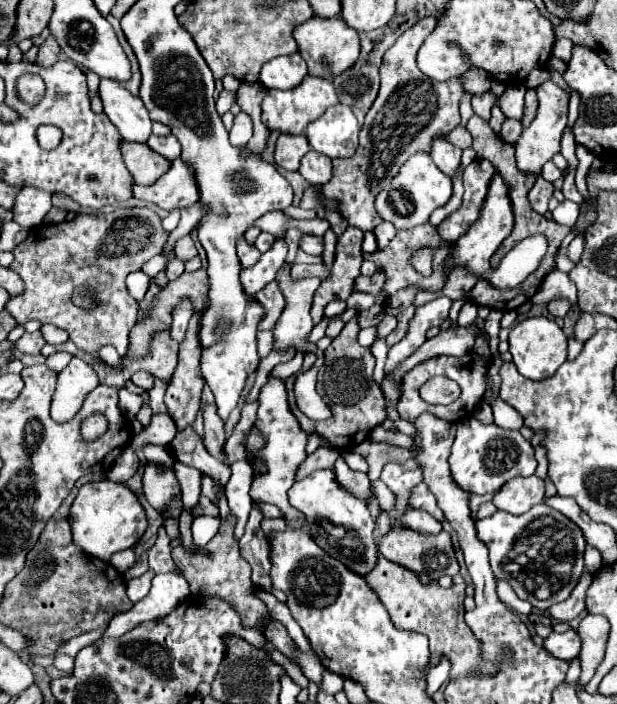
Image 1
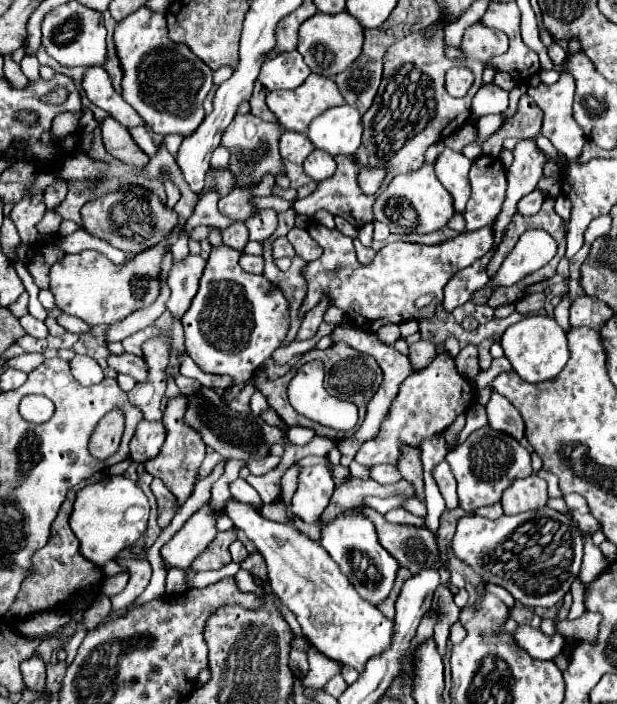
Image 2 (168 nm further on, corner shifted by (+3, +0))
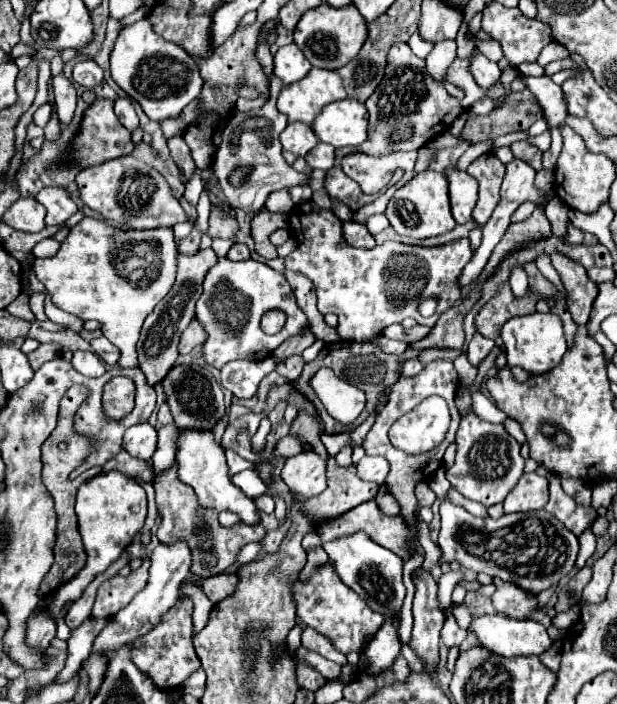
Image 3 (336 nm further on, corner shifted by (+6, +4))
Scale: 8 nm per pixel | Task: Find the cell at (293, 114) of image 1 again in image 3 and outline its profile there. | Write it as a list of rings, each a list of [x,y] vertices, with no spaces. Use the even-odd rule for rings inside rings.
[[[311,68],[303,80],[283,86],[277,98],[277,110],[285,114],[289,122],[311,124],[327,104],[343,98],[347,98],[347,92],[335,70]]]

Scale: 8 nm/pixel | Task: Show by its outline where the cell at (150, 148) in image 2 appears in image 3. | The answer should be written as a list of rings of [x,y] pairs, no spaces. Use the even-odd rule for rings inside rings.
[[[117,98],[115,100],[115,114],[129,132],[133,132],[139,126],[139,116],[137,116],[129,98]]]

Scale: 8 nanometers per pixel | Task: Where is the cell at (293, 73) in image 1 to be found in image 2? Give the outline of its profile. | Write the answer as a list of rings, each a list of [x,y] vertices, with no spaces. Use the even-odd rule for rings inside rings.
[[[284,52],[272,60],[266,60],[260,70],[260,84],[268,90],[294,90],[310,74],[310,68],[302,60],[300,52]]]

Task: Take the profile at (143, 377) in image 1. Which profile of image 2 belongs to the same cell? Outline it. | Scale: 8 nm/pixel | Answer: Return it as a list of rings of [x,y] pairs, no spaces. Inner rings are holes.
[[[110,354],[108,358],[108,364],[110,368],[114,368],[116,372],[120,374],[128,374],[132,376],[136,382],[144,382],[144,378],[148,378],[148,372],[146,372],[146,362],[134,354],[122,354],[122,356],[114,356]]]

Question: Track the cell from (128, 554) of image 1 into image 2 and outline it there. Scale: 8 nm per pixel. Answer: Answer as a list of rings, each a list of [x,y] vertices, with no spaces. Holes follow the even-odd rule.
[[[118,558],[118,564],[132,568],[132,576],[130,576],[126,588],[120,594],[110,598],[112,610],[122,610],[122,608],[128,608],[130,604],[134,604],[136,598],[146,590],[148,582],[150,582],[150,574],[152,574],[150,562],[146,558]]]

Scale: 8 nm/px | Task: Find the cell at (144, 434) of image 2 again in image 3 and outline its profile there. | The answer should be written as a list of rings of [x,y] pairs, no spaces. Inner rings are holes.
[[[149,422],[131,426],[123,438],[123,450],[135,458],[151,460],[157,450],[157,430]]]

